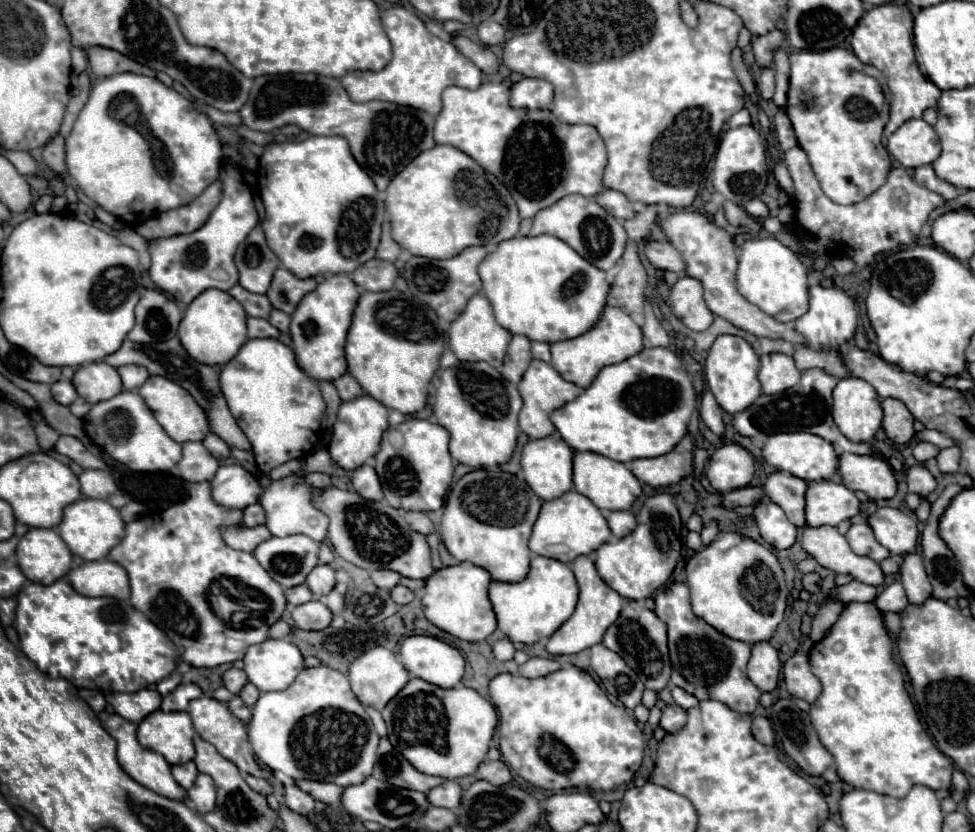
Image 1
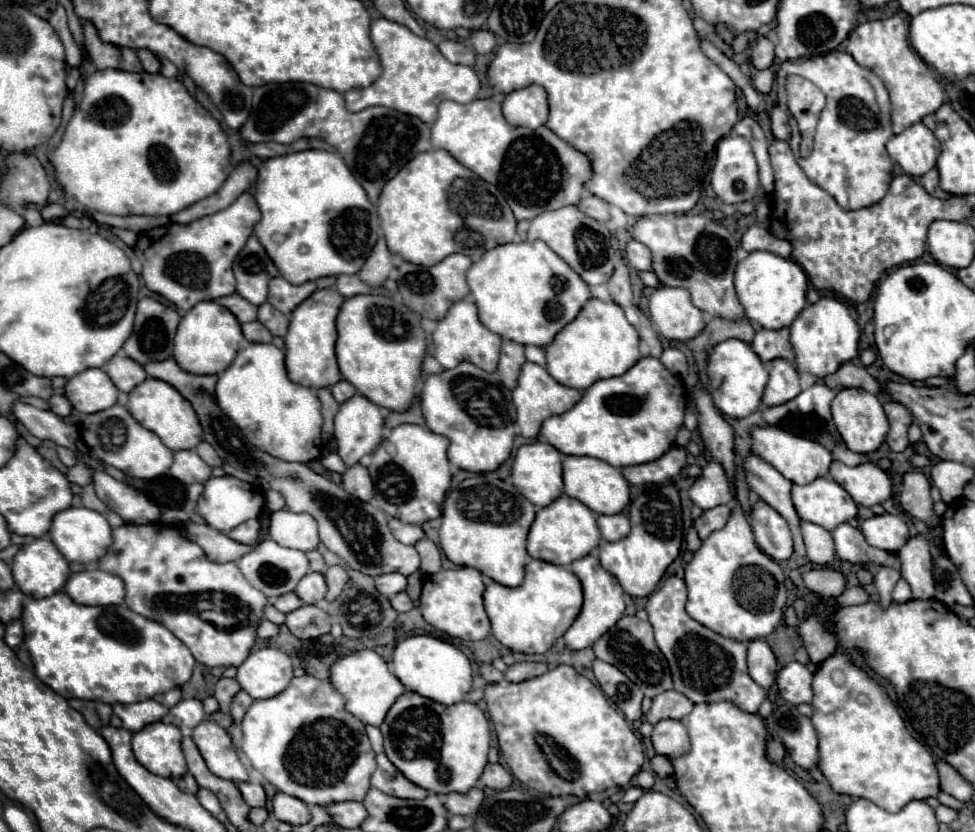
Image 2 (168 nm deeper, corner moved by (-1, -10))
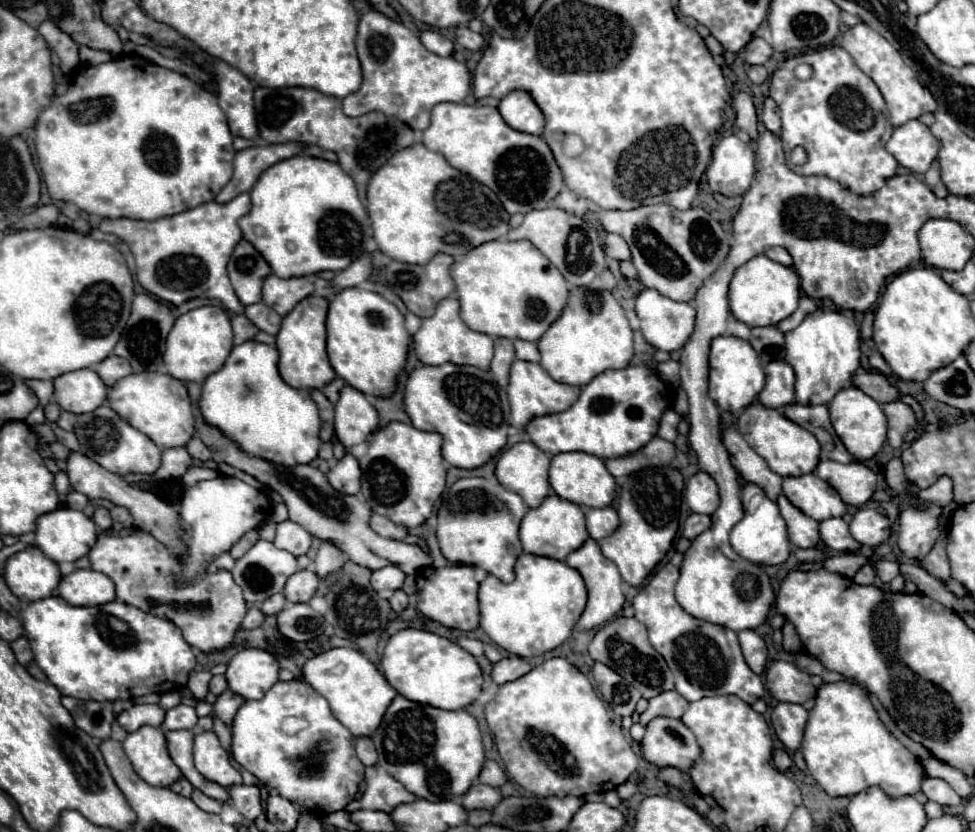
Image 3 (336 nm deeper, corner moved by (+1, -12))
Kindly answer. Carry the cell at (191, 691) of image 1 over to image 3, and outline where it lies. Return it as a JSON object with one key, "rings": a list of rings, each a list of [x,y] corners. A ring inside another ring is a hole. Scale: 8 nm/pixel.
{"rings":[[[180,704],[172,710],[166,712],[166,720],[162,722],[162,730],[164,732],[170,732],[170,730],[192,730],[198,722],[198,714],[192,706],[186,706],[186,704]]]}

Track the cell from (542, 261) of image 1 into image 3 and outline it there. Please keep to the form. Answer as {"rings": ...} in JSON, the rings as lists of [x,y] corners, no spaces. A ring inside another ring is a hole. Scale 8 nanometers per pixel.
{"rings":[[[492,240],[486,242],[474,250],[470,250],[460,262],[454,262],[452,266],[452,278],[456,284],[458,300],[460,300],[460,314],[462,320],[476,332],[488,334],[488,336],[502,336],[510,340],[526,340],[526,342],[538,342],[540,336],[558,320],[562,314],[562,308],[566,308],[566,300],[570,296],[566,278],[530,244],[530,240],[520,242],[500,242]]]}

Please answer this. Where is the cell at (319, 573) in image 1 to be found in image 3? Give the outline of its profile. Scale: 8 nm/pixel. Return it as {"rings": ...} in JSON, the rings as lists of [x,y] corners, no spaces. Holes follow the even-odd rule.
{"rings":[[[300,570],[288,578],[284,596],[290,602],[310,602],[310,598],[318,590],[318,584],[320,584],[320,578],[312,570]]]}

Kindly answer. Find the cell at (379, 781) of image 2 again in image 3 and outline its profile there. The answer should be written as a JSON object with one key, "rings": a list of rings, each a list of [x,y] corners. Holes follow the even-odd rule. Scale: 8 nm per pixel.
{"rings":[[[368,766],[364,780],[366,790],[360,798],[360,804],[366,810],[392,812],[394,806],[416,800],[416,796],[412,792],[406,792],[406,788],[398,780],[394,780],[382,766]]]}

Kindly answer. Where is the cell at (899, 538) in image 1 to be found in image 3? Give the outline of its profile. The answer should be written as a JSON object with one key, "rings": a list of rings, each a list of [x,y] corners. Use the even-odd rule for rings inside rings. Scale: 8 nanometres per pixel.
{"rings":[[[862,508],[852,516],[850,534],[862,546],[880,546],[890,540],[892,528],[890,520],[884,514],[876,512],[874,508]]]}

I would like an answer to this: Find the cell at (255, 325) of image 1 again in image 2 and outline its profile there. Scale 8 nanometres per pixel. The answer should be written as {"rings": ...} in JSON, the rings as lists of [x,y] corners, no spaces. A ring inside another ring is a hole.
{"rings":[[[260,322],[242,324],[242,334],[248,342],[272,342],[272,334]]]}

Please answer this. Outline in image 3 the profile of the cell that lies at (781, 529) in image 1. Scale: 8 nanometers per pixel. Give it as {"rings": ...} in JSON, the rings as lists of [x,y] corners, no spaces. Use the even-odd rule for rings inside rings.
{"rings":[[[746,484],[742,488],[744,518],[734,526],[730,534],[732,548],[746,560],[756,564],[782,564],[790,554],[790,540],[786,536],[786,522],[778,512],[778,504],[772,502],[758,486]]]}

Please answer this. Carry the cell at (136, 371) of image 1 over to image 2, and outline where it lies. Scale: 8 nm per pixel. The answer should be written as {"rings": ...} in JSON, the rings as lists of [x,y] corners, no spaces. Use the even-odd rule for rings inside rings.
{"rings":[[[118,354],[108,362],[106,374],[112,378],[114,386],[122,392],[132,390],[132,386],[138,386],[146,378],[146,372],[140,364],[136,364],[128,356],[118,356]]]}

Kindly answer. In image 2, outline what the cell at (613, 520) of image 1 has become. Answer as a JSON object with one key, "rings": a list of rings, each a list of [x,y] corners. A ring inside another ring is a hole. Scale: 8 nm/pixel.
{"rings":[[[620,512],[620,514],[612,514],[612,516],[598,516],[598,528],[602,532],[602,538],[608,542],[620,540],[624,538],[624,534],[628,534],[628,518]]]}

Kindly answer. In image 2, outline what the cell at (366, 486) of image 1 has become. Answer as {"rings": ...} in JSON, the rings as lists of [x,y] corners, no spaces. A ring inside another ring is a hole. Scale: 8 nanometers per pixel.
{"rings":[[[362,464],[346,468],[346,472],[342,474],[342,488],[348,490],[348,494],[352,494],[354,498],[360,498],[364,502],[372,498],[372,480]]]}

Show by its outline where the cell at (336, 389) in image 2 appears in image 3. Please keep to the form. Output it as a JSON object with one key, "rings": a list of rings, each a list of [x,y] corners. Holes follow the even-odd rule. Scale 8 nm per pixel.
{"rings":[[[334,378],[330,384],[326,384],[324,388],[322,388],[322,392],[326,394],[326,398],[332,402],[332,404],[336,404],[338,402],[338,396],[340,396],[340,390],[346,386],[346,382],[342,380],[342,378]]]}

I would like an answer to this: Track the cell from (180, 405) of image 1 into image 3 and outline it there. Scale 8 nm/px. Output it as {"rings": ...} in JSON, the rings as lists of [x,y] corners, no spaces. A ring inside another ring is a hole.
{"rings":[[[138,372],[116,382],[108,392],[110,408],[144,432],[160,450],[186,446],[194,436],[194,410],[184,382],[158,372]]]}

